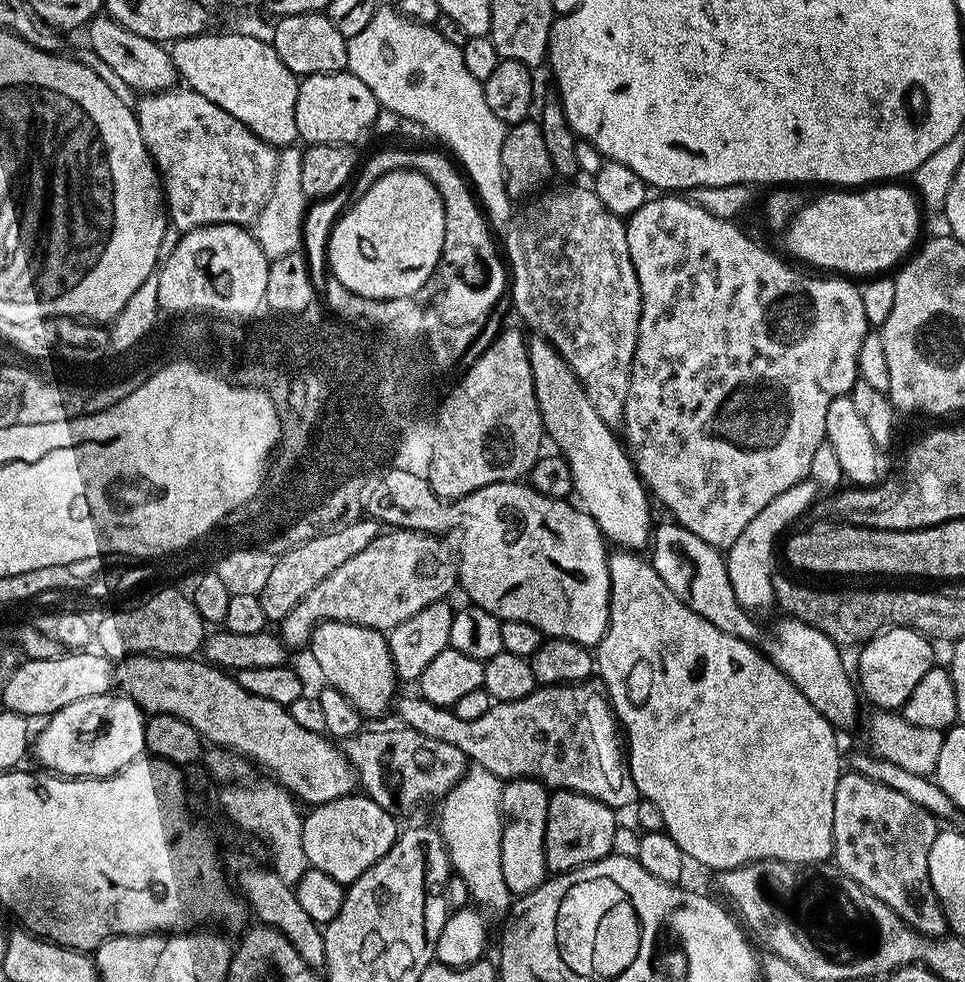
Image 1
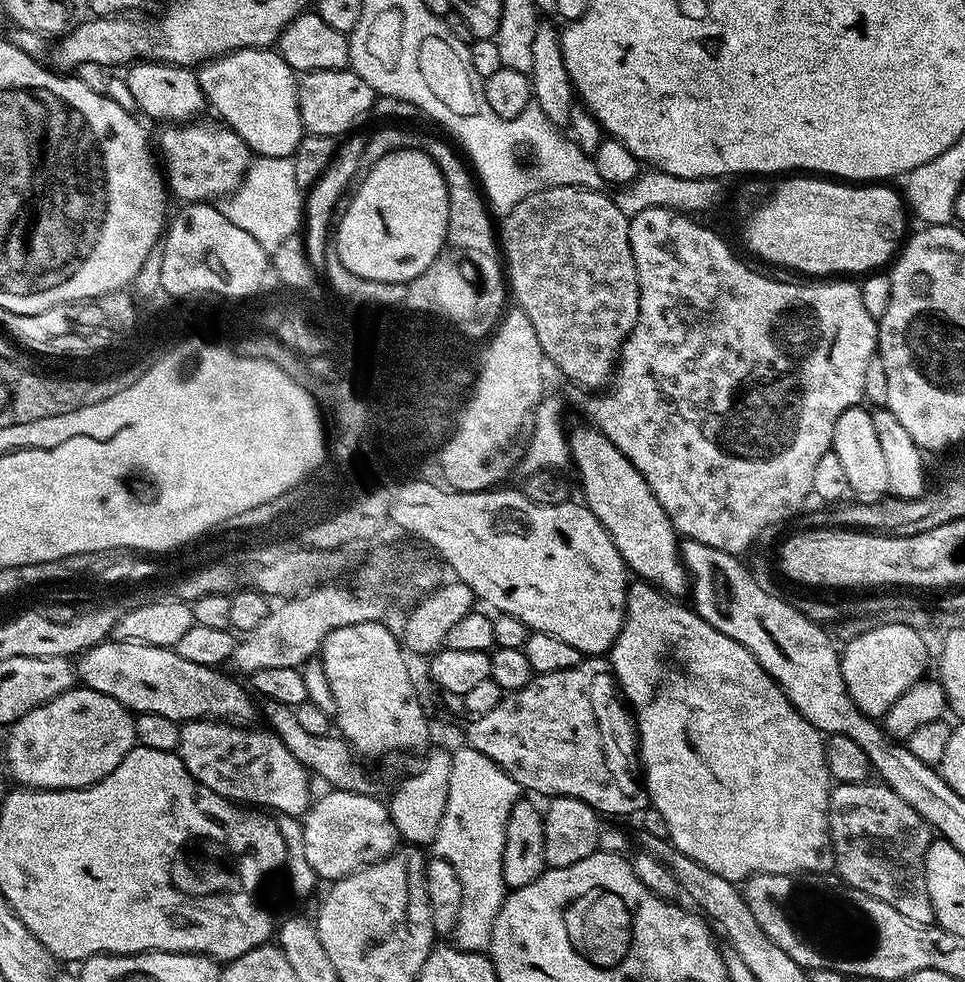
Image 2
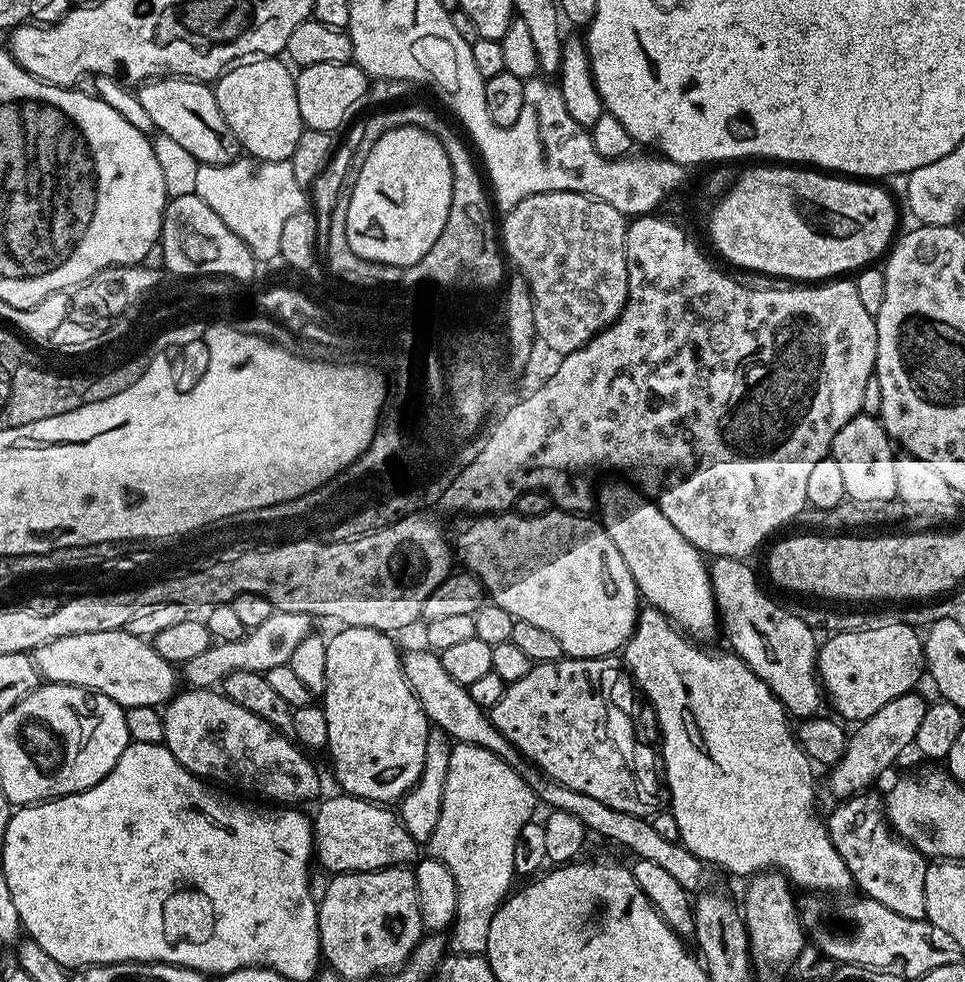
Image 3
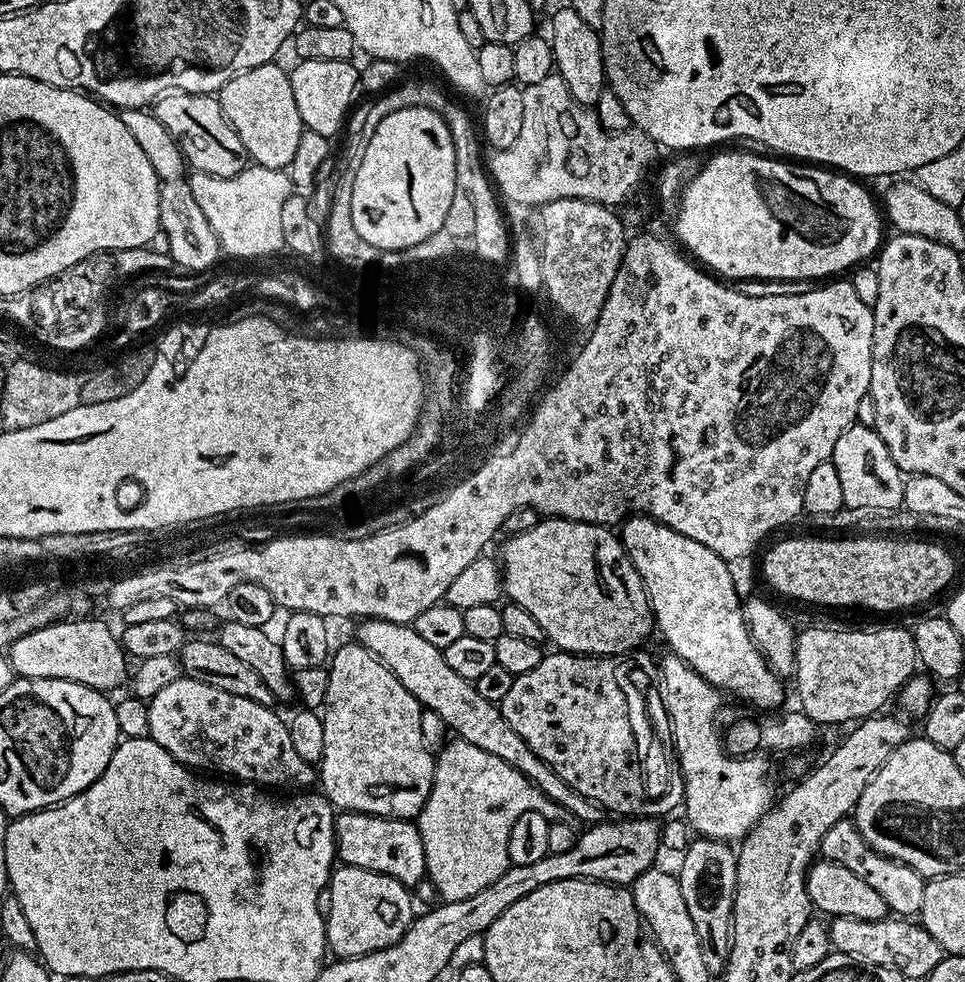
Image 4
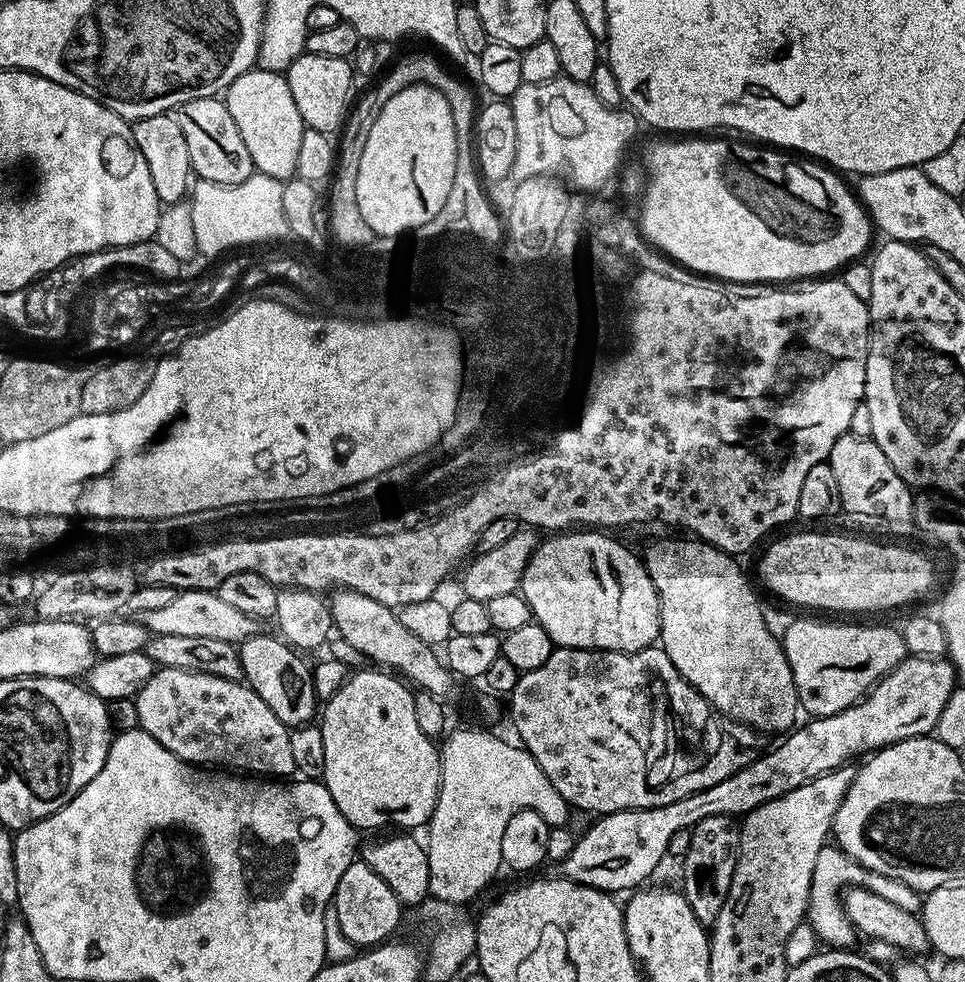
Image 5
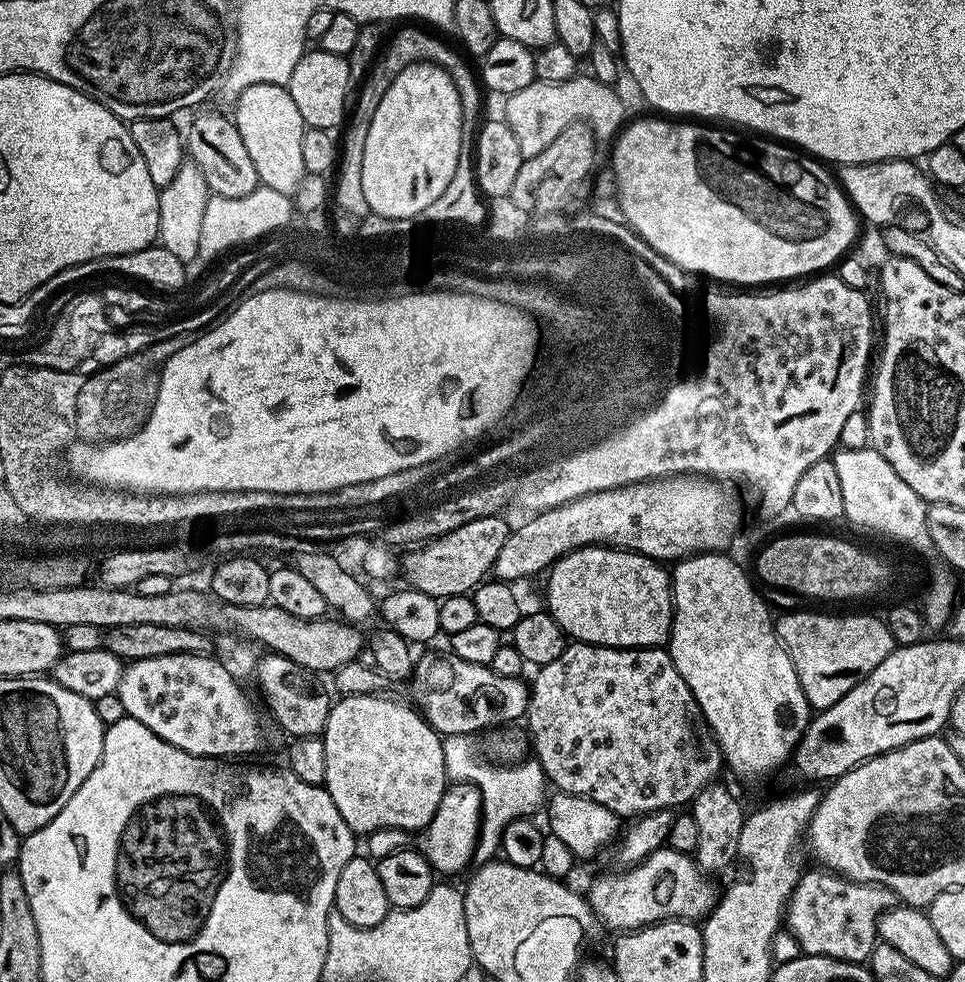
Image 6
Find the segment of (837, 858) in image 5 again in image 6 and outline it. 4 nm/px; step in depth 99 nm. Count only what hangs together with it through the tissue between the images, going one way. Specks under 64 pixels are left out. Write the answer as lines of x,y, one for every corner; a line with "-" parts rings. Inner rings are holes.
827,870
801,871
800,880
794,886
786,909
786,928
800,944
801,953
810,956
829,956
835,960
848,960
852,964
864,964
875,950
878,937
876,922
881,912
897,907
896,893
878,884
859,884

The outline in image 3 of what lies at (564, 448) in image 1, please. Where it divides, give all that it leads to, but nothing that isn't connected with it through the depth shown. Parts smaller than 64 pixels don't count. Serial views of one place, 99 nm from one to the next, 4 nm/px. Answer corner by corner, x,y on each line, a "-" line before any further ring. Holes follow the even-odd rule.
604,484
600,488
599,485
598,512
600,508
604,515
605,534
618,546
618,554
622,554
622,562
626,562
643,603
666,614
685,636
697,642
712,642
718,636
718,613
705,553
686,542
686,538
674,530
666,514
662,514
643,492
627,487

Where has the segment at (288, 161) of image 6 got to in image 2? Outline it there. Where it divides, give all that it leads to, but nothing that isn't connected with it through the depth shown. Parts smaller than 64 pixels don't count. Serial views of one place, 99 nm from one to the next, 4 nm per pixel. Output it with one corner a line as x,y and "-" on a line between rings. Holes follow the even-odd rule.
240,48
235,54
218,56
215,60
199,65
198,75
205,101
214,111
220,112
219,119
227,127
236,129
236,133
251,147
253,153
282,158
296,151
302,135
300,94
294,87
292,67
285,64
279,54
270,54
266,48

